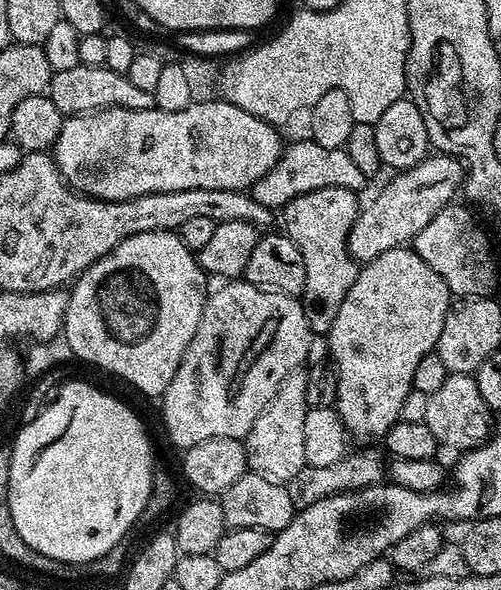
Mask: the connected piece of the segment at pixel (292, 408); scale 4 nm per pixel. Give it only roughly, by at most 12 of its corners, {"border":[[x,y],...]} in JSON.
{"border":[[308,369],[290,371],[243,438],[248,469],[302,471]]}

